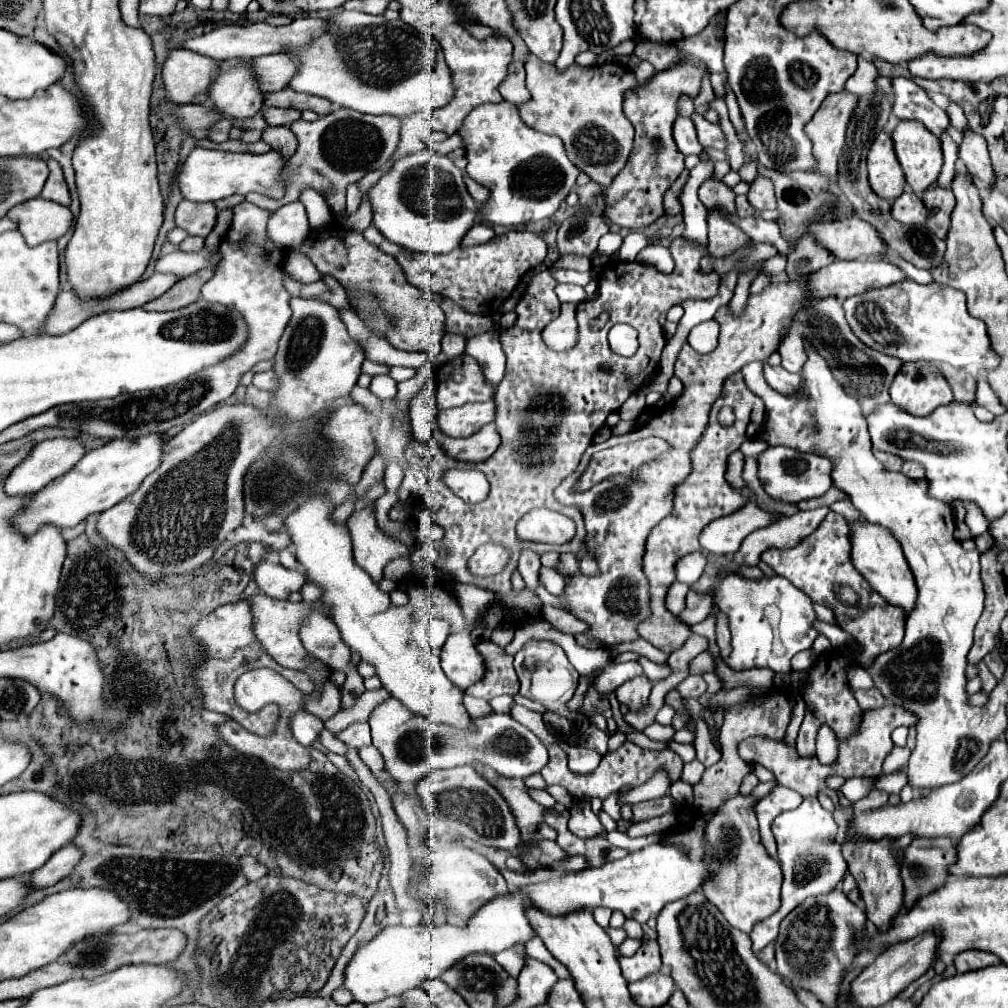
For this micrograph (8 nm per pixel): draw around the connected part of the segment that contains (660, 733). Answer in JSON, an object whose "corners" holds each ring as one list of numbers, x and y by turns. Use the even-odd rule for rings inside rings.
{"corners":[[650,723,646,729,644,729,644,735,648,735,650,739,656,739,656,741,670,741,670,737,674,735,674,729,672,727,666,727,666,725,660,725,660,723]]}

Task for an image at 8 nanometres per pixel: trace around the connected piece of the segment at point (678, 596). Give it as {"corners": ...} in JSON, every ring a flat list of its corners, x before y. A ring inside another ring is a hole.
{"corners":[[674,581,674,583,670,585,665,603,672,614,677,616,680,614,680,611,684,609,684,597,686,597,688,591,690,591,690,587,688,587,688,585,680,585,678,581]]}

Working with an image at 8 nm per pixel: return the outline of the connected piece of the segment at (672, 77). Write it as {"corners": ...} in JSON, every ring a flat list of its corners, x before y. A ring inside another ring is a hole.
{"corners":[[682,63,672,67,670,71,658,73,650,81,650,85,640,85,638,89,628,93,624,101,624,113,628,115,628,119,632,121,636,129,636,139,634,139,634,147,626,167,602,191,606,201,604,215,610,223,626,227,626,229,638,229,638,227,652,225,658,217,664,215,664,209,666,213,680,213,678,195,680,195,680,185,684,185,688,177,688,171,684,171,684,155,676,149,676,143,672,137,672,125,678,117,680,95,686,93,690,97,696,97,700,89,700,81,702,81,702,69,696,63],[682,171,684,171,684,177,680,177],[674,181,676,185,672,185]]}

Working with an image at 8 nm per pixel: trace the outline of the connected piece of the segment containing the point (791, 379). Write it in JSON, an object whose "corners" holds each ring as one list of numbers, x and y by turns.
{"corners":[[764,363,764,379,772,389,780,393,792,393,800,385,800,375,790,375,786,369,770,367,768,363]]}

